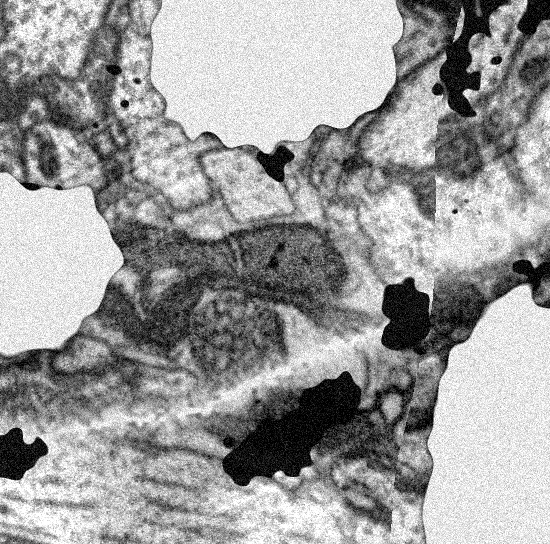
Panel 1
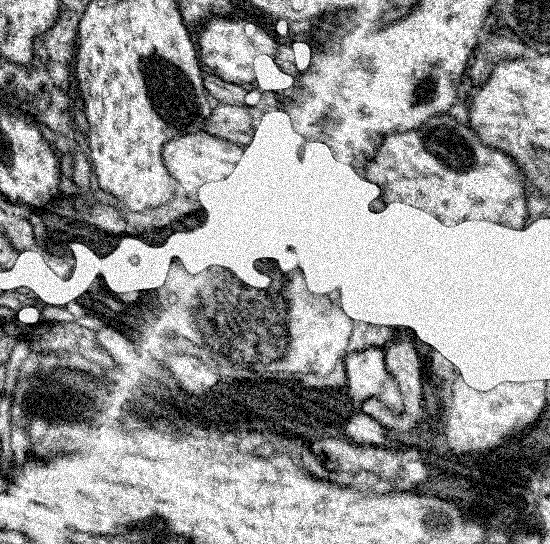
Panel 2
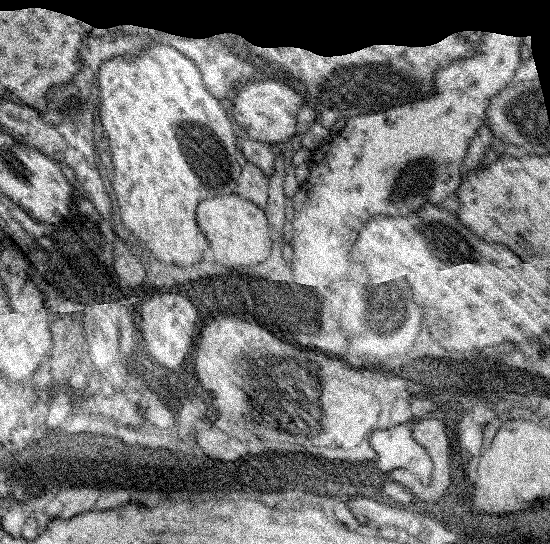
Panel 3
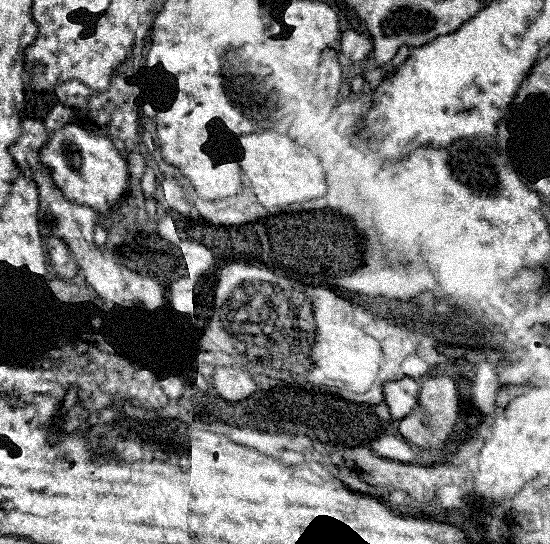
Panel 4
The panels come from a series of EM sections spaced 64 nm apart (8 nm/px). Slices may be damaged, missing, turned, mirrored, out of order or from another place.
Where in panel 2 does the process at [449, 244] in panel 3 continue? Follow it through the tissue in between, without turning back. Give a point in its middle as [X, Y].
[447, 199]

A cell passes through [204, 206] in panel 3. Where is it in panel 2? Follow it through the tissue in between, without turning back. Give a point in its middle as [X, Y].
[211, 168]

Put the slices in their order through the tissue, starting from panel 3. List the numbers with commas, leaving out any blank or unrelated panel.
3, 2, 4, 1

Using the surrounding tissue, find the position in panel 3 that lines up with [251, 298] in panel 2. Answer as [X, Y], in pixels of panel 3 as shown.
[282, 380]

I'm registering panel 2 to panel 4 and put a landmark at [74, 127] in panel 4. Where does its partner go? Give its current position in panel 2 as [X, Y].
[5, 116]

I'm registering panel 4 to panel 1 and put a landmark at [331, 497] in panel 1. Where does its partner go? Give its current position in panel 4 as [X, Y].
[327, 480]

